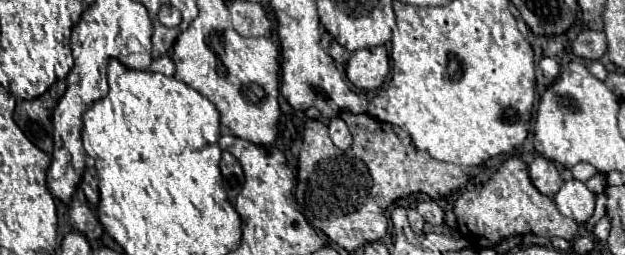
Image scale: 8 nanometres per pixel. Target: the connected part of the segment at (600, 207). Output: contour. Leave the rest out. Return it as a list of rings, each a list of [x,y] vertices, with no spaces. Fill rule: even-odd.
[[[603,192],[601,195],[596,198],[595,210],[593,216],[585,223],[585,227],[589,231],[593,231],[595,223],[599,221],[606,214],[606,201],[607,195]]]

